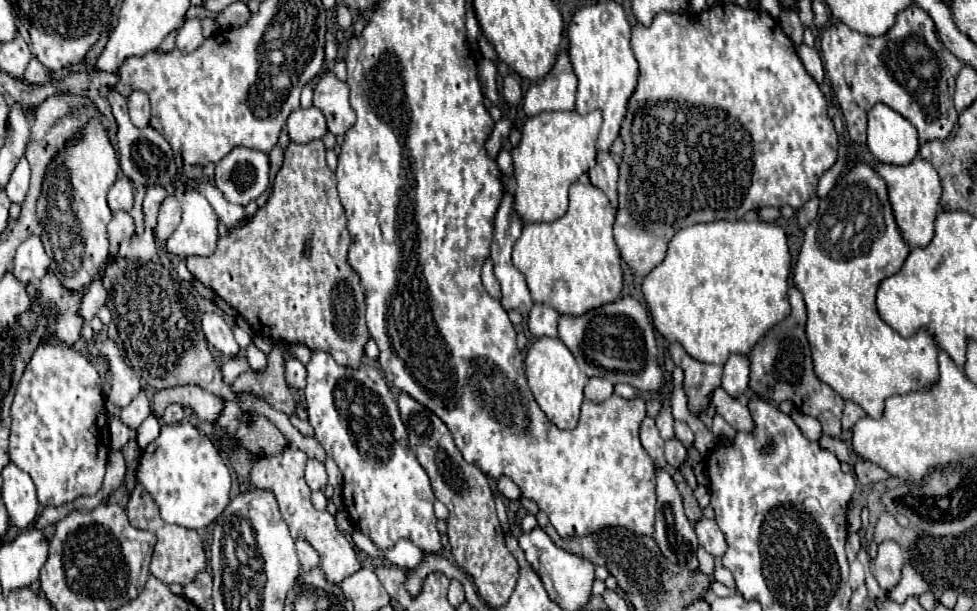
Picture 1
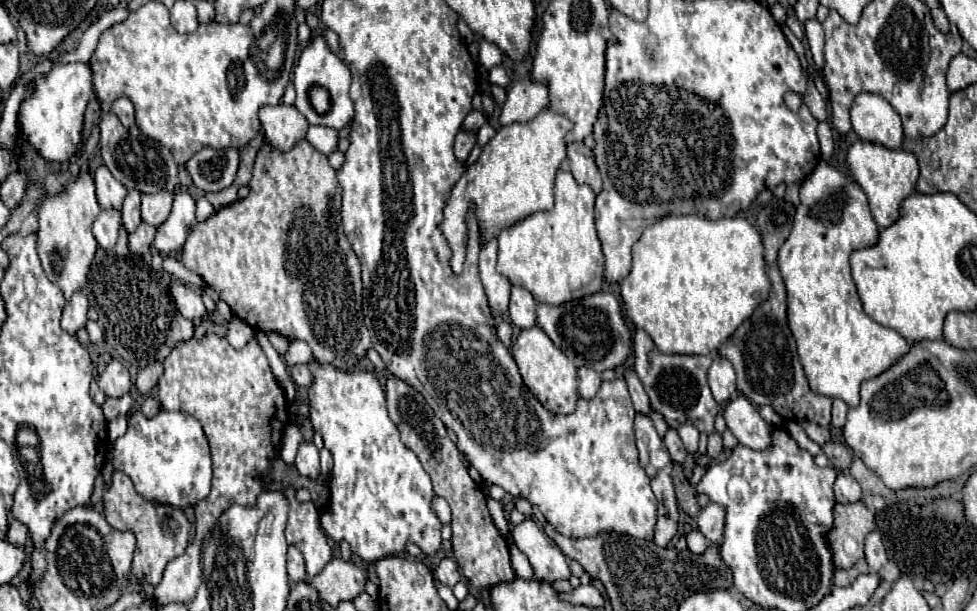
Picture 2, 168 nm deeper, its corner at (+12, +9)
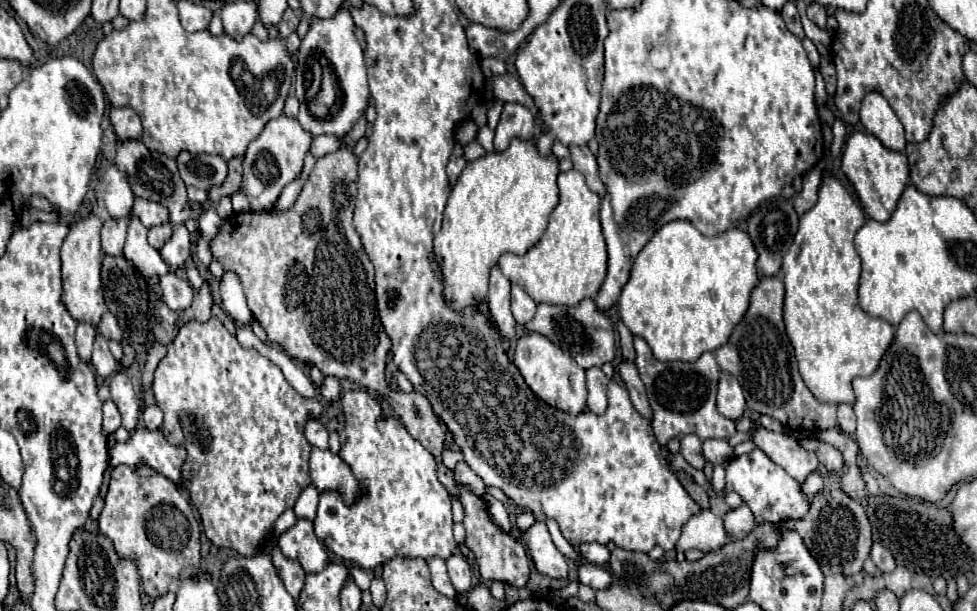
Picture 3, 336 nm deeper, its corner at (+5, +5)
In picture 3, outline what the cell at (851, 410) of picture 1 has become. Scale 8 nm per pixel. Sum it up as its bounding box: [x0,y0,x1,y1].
[838,405,856,435]

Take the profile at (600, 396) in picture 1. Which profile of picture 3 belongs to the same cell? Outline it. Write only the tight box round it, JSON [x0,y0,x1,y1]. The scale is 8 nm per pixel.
[586,367,608,415]

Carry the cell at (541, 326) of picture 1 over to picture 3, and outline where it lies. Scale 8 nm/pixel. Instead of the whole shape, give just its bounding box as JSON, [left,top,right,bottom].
[510,285,536,325]

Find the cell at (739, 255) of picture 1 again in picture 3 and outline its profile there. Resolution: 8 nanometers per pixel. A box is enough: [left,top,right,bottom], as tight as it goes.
[620,221,760,361]

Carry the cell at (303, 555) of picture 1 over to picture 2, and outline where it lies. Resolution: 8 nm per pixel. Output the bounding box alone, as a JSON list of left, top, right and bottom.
[287,545,307,583]

